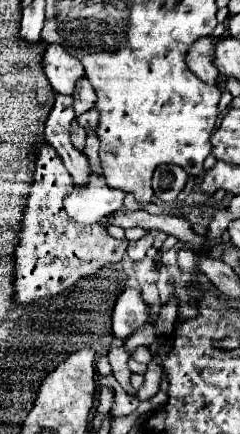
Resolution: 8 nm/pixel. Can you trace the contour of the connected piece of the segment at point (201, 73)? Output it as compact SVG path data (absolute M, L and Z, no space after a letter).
M211 36L199 38L187 54L187 64L203 82L215 84L219 76L219 70L215 66L215 40Z

